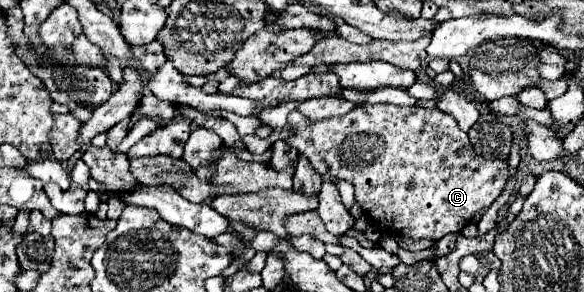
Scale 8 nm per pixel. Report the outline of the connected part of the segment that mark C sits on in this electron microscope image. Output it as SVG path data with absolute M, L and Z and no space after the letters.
M365 103L343 117L331 117L317 123L305 123L305 117L299 111L291 111L289 123L295 127L289 145L297 147L301 155L307 155L319 175L349 181L355 187L355 201L363 207L371 225L381 233L405 235L415 241L439 241L449 233L459 233L479 209L489 207L499 197L507 181L507 161L489 161L475 155L467 133L457 127L451 115L439 109Z

